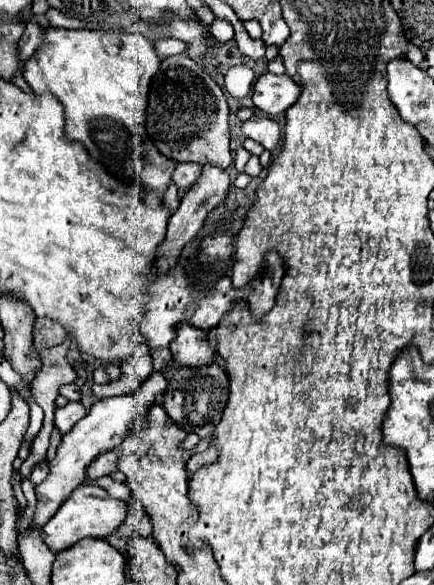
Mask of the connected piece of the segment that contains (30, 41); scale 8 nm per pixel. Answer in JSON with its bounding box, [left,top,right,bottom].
[18,23,44,63]

